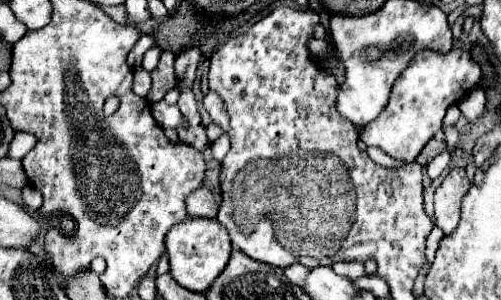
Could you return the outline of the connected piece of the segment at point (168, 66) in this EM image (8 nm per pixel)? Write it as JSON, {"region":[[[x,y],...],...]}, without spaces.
{"region":[[[161,53],[161,61],[157,65],[155,71],[151,71],[151,79],[153,79],[153,87],[149,93],[149,101],[161,101],[163,95],[173,89],[177,85],[177,77],[173,73],[173,63],[175,63],[175,55],[173,53]]]}

